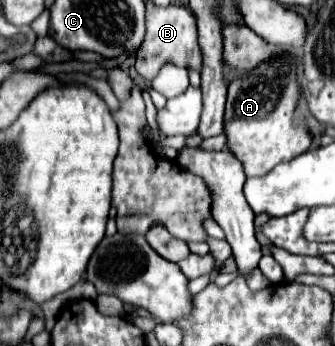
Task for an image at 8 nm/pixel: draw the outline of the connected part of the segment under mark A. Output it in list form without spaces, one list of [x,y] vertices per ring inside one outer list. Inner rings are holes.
[[[282,53],[282,55],[276,55],[276,57],[260,63],[258,67],[254,67],[248,73],[236,75],[228,85],[228,101],[226,101],[226,115],[224,115],[224,133],[228,137],[226,147],[242,161],[248,177],[266,175],[278,163],[292,161],[294,157],[308,151],[312,145],[312,135],[308,133],[308,129],[294,123],[296,107],[302,97],[302,85],[300,85],[302,75],[304,75],[302,67],[304,65],[302,65],[300,57],[296,57],[294,53]]]

